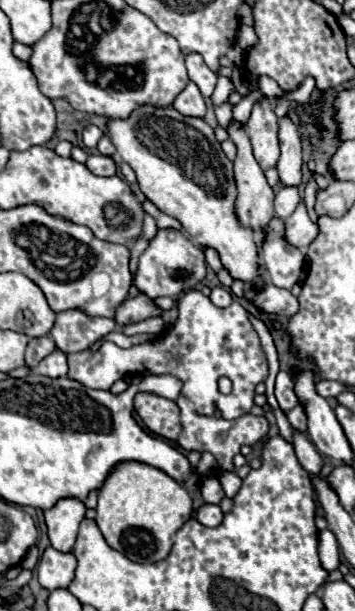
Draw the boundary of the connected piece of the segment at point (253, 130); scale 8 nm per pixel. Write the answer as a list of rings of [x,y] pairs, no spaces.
[[[261,98],[253,104],[251,116],[247,120],[247,134],[253,146],[253,154],[263,170],[273,168],[279,160],[279,140],[277,140],[279,120],[273,112],[269,98]]]

